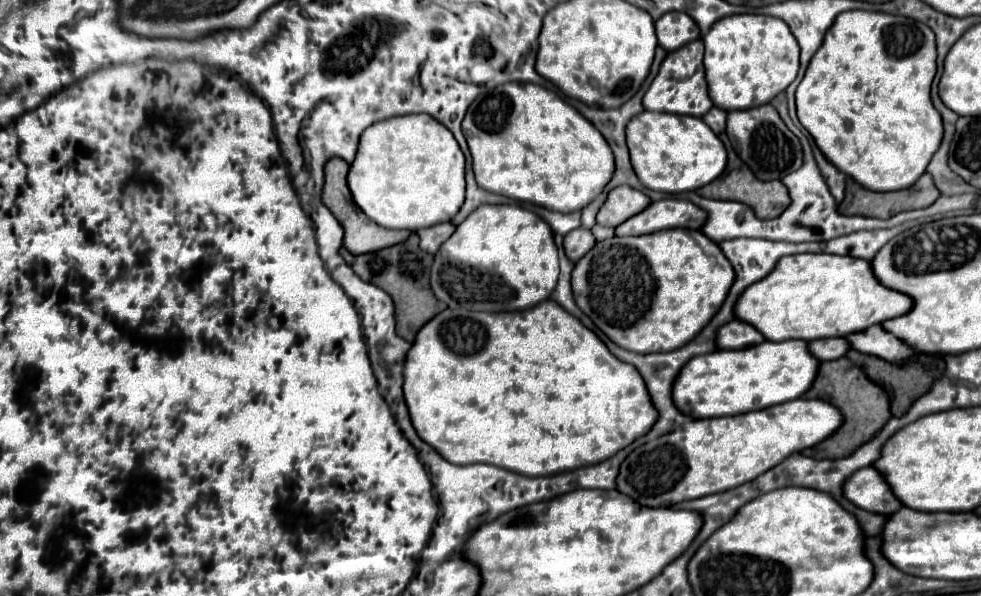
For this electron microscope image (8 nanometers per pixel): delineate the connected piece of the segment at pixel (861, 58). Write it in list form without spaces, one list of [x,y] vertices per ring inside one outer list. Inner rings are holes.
[[[868,10],[842,12],[840,16],[836,16],[834,24],[826,32],[822,46],[814,54],[814,60],[810,60],[810,66],[796,88],[798,120],[810,132],[810,136],[814,138],[816,146],[826,156],[826,160],[832,162],[840,172],[852,176],[864,188],[874,190],[874,192],[892,192],[892,190],[910,188],[926,172],[926,164],[930,162],[930,156],[938,150],[938,144],[942,140],[942,118],[938,116],[930,100],[930,86],[932,86],[934,74],[936,74],[936,42],[934,42],[934,32],[926,24],[916,22],[912,18],[888,14],[888,12],[868,12]]]

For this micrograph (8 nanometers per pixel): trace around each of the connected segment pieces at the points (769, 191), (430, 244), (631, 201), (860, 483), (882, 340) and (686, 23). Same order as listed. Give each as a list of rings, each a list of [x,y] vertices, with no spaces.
[[[722,134],[720,136],[728,148],[728,166],[726,170],[712,182],[712,184],[706,184],[704,188],[696,190],[700,196],[706,196],[706,198],[718,198],[718,200],[736,200],[736,202],[744,202],[746,206],[750,206],[754,210],[754,214],[758,218],[774,218],[774,216],[780,216],[782,210],[786,208],[786,204],[790,204],[790,198],[788,198],[788,192],[786,192],[786,186],[780,182],[780,180],[770,180],[770,182],[762,182],[754,176],[754,172],[750,172],[750,168],[746,168],[746,164],[742,164],[742,160],[738,158],[738,154],[732,150],[728,138]]]
[[[442,222],[442,224],[434,224],[430,228],[422,228],[418,232],[420,236],[420,248],[430,252],[430,254],[436,254],[436,250],[448,240],[448,236],[454,232],[454,226],[450,222]]]
[[[616,186],[610,190],[606,202],[598,210],[596,222],[602,226],[614,228],[614,226],[622,224],[626,218],[638,214],[648,204],[650,204],[650,198],[644,192],[640,192],[632,186]]]
[[[866,466],[846,478],[844,498],[862,510],[884,516],[890,516],[892,512],[902,508],[902,504],[894,498],[888,484],[874,466]]]
[[[876,324],[872,328],[866,328],[862,332],[854,332],[852,336],[846,336],[850,348],[862,352],[862,354],[872,354],[890,362],[896,360],[904,360],[912,354],[916,354],[912,348],[906,348],[906,344],[902,344],[900,340],[892,338],[890,334],[886,334],[886,330]]]
[[[668,12],[660,20],[656,20],[656,36],[658,44],[664,50],[672,52],[678,50],[682,44],[700,38],[700,32],[694,20],[684,12]]]

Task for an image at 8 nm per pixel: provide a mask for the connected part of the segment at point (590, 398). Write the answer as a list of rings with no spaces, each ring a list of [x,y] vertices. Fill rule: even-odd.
[[[542,300],[534,308],[518,312],[470,312],[464,308],[446,308],[444,312],[436,314],[434,320],[428,320],[428,324],[422,326],[422,330],[414,338],[414,344],[406,352],[402,388],[418,436],[434,450],[438,450],[444,456],[444,460],[452,464],[494,464],[498,468],[506,468],[524,476],[550,476],[564,470],[598,464],[614,456],[618,450],[626,448],[642,434],[646,434],[656,422],[656,412],[654,408],[650,408],[650,396],[646,396],[642,376],[638,376],[638,372],[626,362],[620,362],[616,356],[610,356],[606,344],[554,300]]]

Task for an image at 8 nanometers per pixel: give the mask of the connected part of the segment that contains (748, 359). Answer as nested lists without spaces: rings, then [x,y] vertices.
[[[764,340],[762,344],[742,350],[714,350],[694,356],[678,372],[672,384],[672,398],[674,406],[690,418],[744,414],[800,398],[812,386],[816,372],[818,360],[806,352],[806,342]]]

